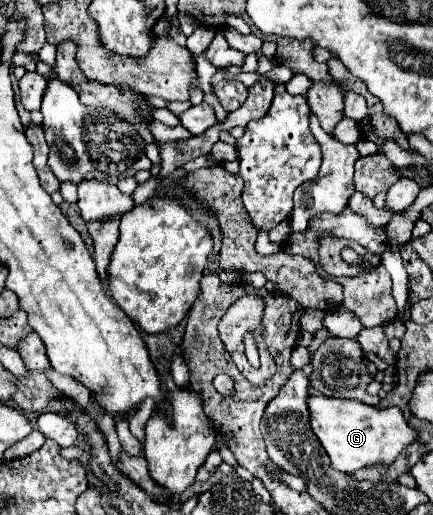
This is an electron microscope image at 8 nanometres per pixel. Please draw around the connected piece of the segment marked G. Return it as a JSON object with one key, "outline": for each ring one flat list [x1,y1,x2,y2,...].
{"outline":[[325,396,309,398,311,428,323,444,331,466,345,474,355,474,367,466,389,466,399,452,417,440,417,430,403,418,397,406,377,408,357,400,329,400]]}

